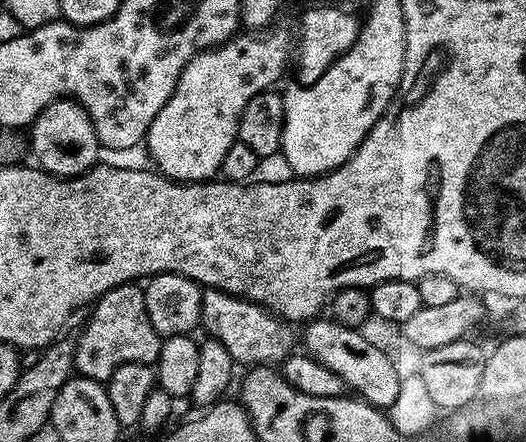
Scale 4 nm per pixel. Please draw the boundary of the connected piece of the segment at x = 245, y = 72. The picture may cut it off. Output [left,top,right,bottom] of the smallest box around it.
[146,30,290,182]

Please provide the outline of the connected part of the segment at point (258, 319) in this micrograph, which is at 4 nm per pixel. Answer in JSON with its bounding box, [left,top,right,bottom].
[200,290,293,366]

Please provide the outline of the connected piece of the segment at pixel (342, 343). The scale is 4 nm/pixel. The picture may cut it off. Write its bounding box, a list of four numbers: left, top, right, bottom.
[304,318,402,394]

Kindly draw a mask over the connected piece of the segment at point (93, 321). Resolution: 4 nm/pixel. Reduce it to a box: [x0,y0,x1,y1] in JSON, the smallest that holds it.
[75,283,162,382]

